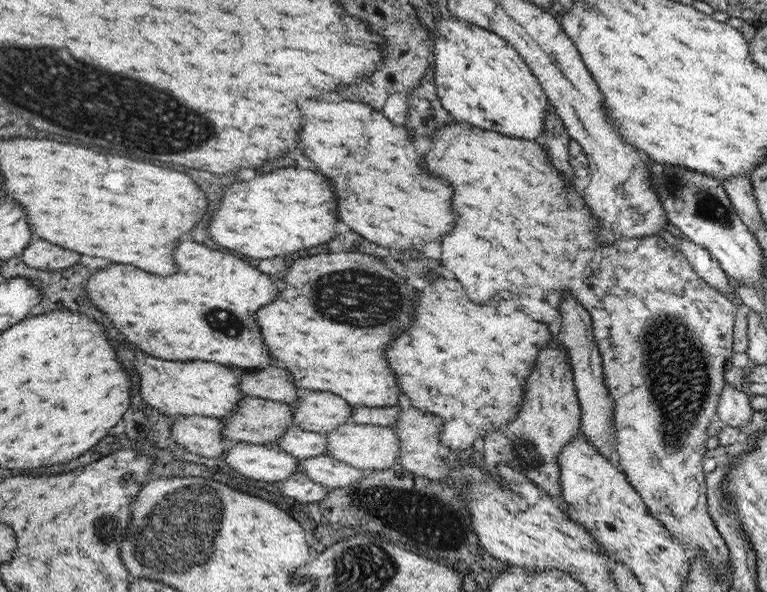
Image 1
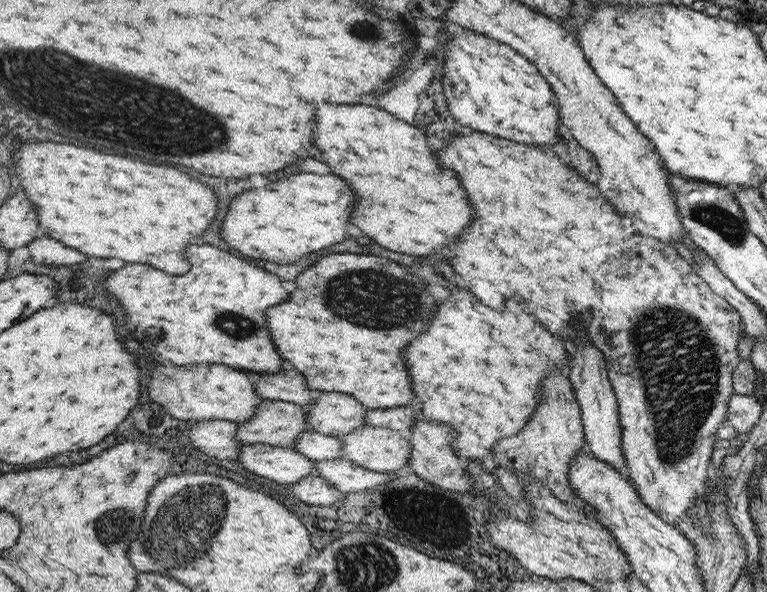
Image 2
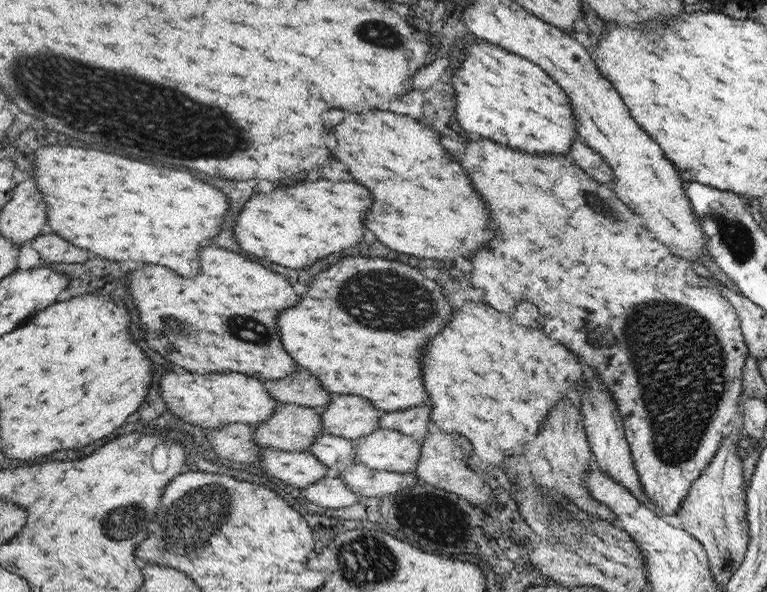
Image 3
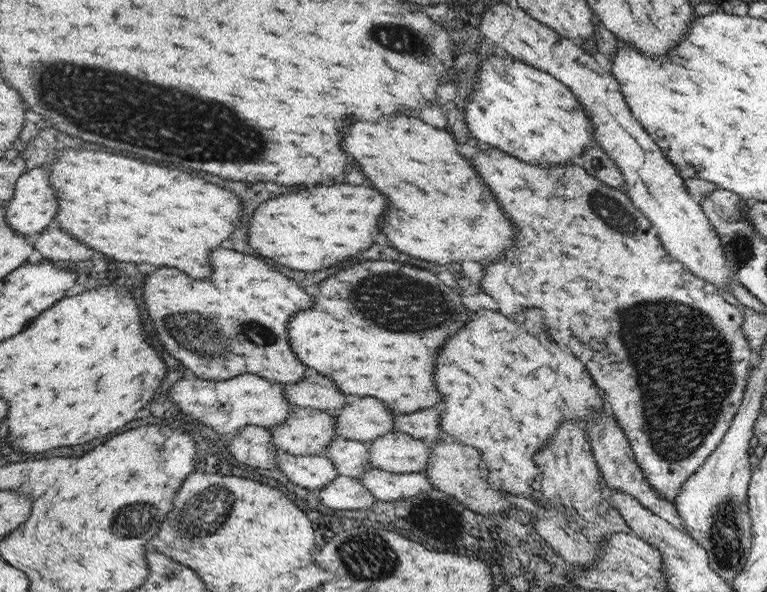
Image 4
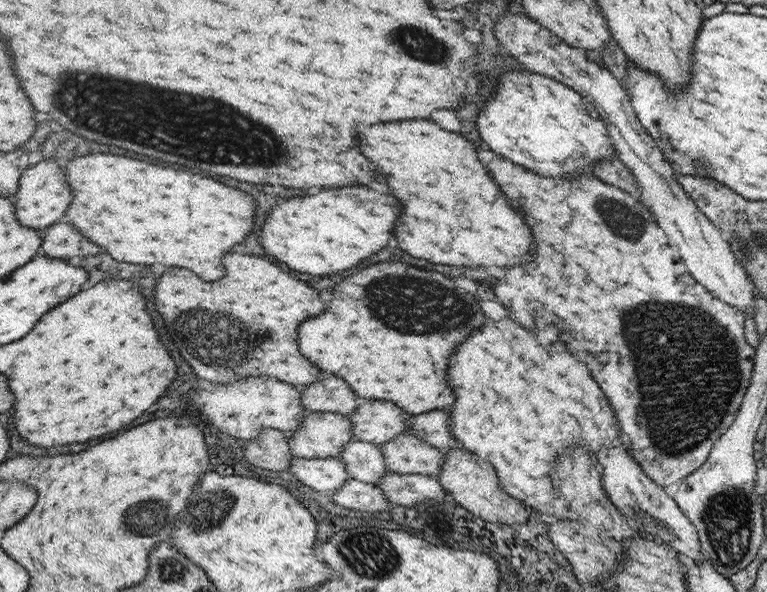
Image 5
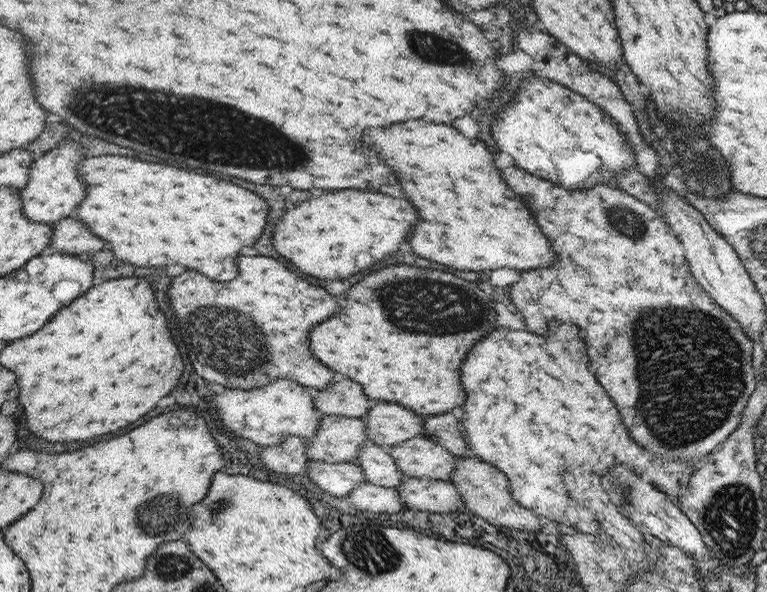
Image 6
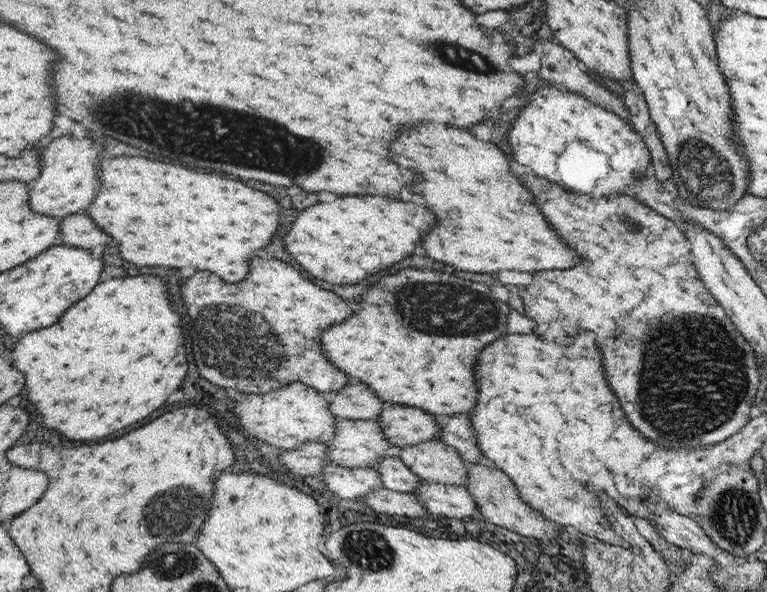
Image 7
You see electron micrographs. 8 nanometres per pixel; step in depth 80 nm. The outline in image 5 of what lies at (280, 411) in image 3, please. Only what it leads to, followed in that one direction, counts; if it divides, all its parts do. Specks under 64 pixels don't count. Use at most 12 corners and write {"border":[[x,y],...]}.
{"border":[[310,411],[289,432],[294,458],[336,458],[354,437],[346,415]]}

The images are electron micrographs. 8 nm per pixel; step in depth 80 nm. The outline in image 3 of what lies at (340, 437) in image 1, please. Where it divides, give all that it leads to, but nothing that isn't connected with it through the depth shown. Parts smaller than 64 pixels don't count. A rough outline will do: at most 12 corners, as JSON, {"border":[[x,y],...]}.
{"border":[[382,428],[352,440],[354,461],[412,472],[417,438]]}

